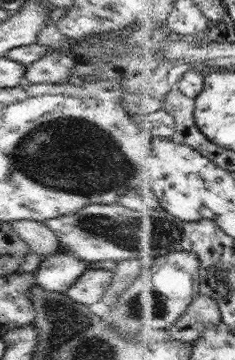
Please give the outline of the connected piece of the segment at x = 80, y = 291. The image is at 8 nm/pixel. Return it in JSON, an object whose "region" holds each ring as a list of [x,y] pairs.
{"region":[[[87,269],[78,281],[69,287],[67,294],[77,302],[90,305],[101,300],[104,290],[110,286],[112,280],[111,271]]]}

